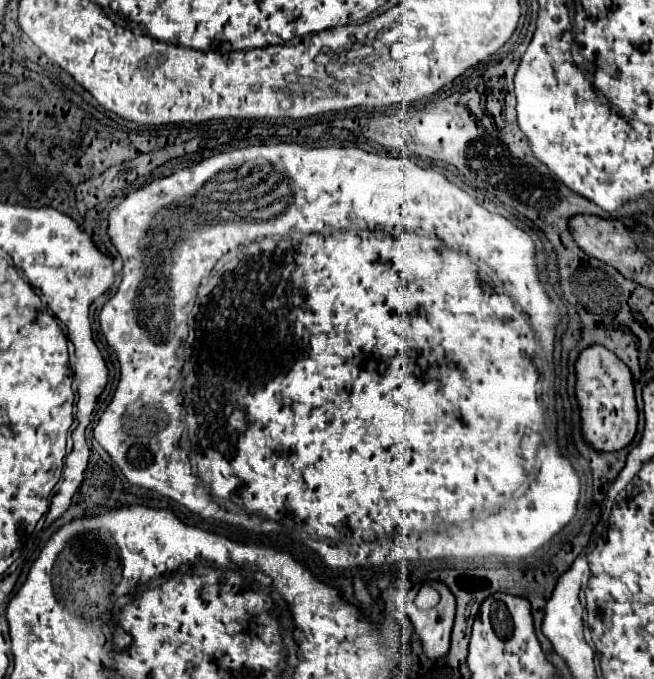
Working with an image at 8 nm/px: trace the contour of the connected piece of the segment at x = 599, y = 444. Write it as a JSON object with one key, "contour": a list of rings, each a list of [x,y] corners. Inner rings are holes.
{"contour":[[[591,345],[575,361],[575,397],[579,403],[581,435],[589,447],[603,453],[621,451],[637,431],[637,405],[629,367],[607,347]]]}

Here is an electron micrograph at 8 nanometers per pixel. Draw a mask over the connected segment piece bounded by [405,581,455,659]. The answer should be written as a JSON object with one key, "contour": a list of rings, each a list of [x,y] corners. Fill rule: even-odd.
{"contour":[[[437,581],[441,601],[435,609],[421,611],[413,603],[407,607],[407,615],[413,621],[415,633],[423,643],[423,651],[429,659],[439,659],[449,651],[449,637],[455,619],[455,597],[445,583]]]}

